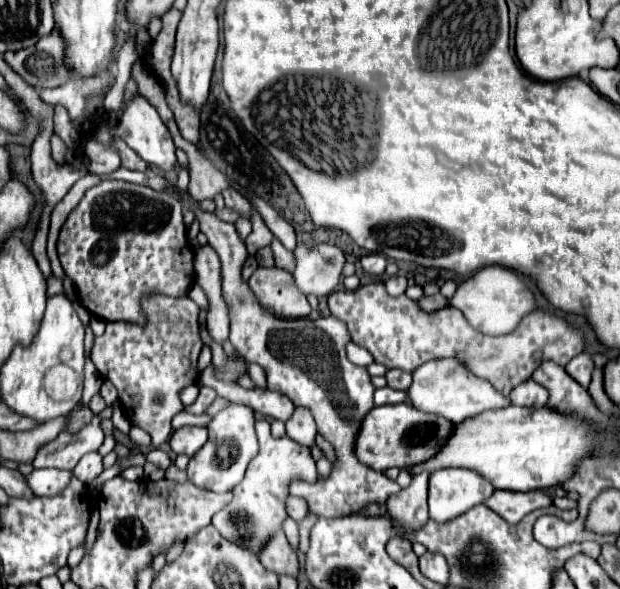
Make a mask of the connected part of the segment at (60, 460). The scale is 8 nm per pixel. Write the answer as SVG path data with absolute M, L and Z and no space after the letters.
M99 418L93 420L77 432L61 432L55 440L47 442L37 450L33 460L33 468L59 468L59 470L73 470L75 464L87 452L93 452L103 442L103 430L99 426Z

